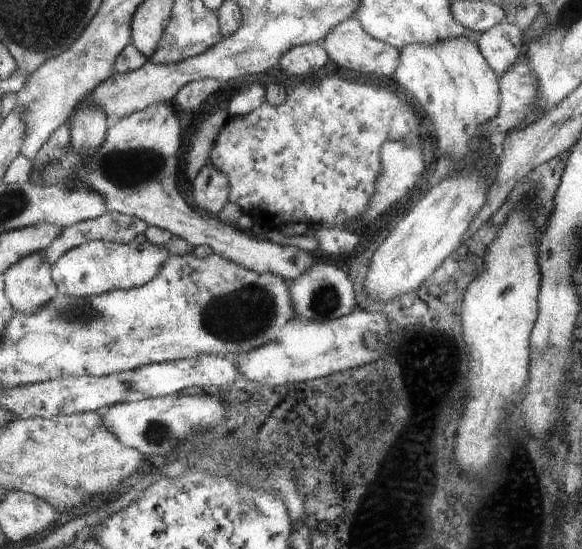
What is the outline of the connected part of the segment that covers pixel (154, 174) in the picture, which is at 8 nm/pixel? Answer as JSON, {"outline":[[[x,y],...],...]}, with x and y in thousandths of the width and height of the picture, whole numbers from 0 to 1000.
{"outline":[[[261,189],[244,204],[234,204],[220,215],[196,220],[186,233],[182,259],[155,284],[134,284],[120,262],[110,273],[103,291],[93,299],[76,299],[72,306],[55,310],[52,330],[62,335],[107,335],[131,341],[151,337],[163,344],[184,366],[187,384],[244,397],[256,412],[271,412],[296,428],[316,434],[332,452],[357,448],[364,459],[375,459],[388,474],[419,481],[436,495],[464,495],[485,503],[493,514],[512,510],[526,492],[533,492],[543,474],[531,459],[512,455],[505,448],[481,448],[466,437],[440,434],[436,424],[418,423],[407,412],[385,408],[368,392],[351,393],[330,379],[313,361],[306,346],[306,281],[313,270],[311,219],[299,200],[285,189]]]}

